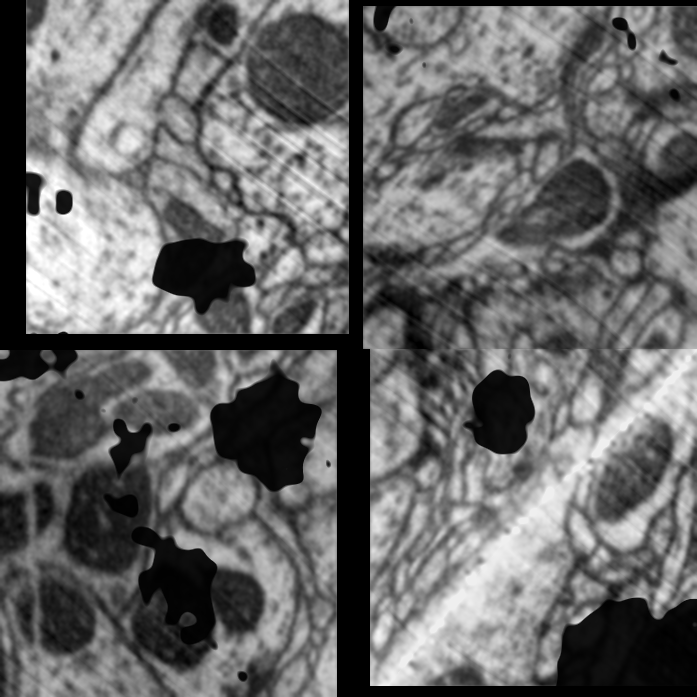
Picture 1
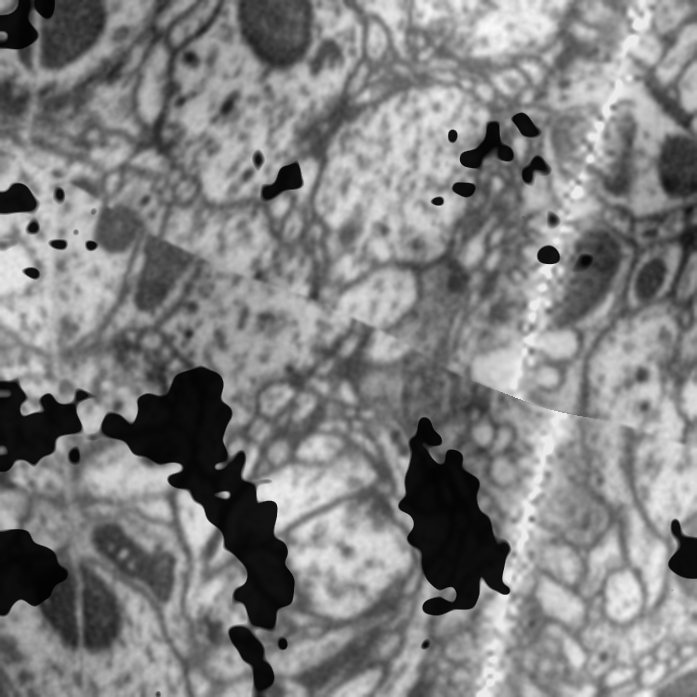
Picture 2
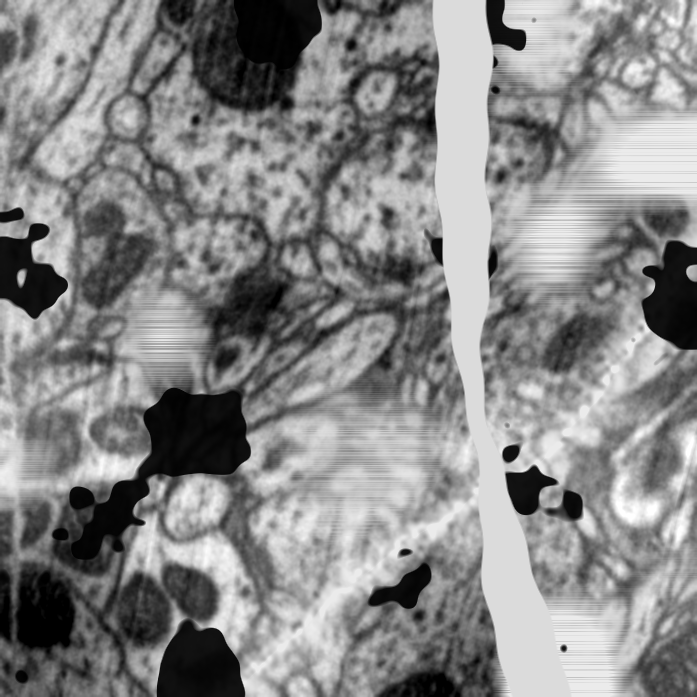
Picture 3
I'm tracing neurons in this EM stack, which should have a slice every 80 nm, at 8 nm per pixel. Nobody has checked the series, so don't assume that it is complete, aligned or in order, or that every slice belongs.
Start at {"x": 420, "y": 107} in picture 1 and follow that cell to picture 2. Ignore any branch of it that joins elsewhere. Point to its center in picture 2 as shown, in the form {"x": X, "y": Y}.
{"x": 378, "y": 38}

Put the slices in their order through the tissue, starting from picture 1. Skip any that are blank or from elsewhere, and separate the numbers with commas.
1, 3, 2

